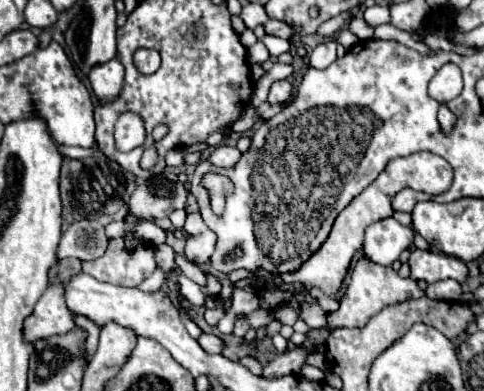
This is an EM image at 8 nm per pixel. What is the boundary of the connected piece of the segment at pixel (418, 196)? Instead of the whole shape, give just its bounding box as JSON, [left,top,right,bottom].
[395,191,431,213]

